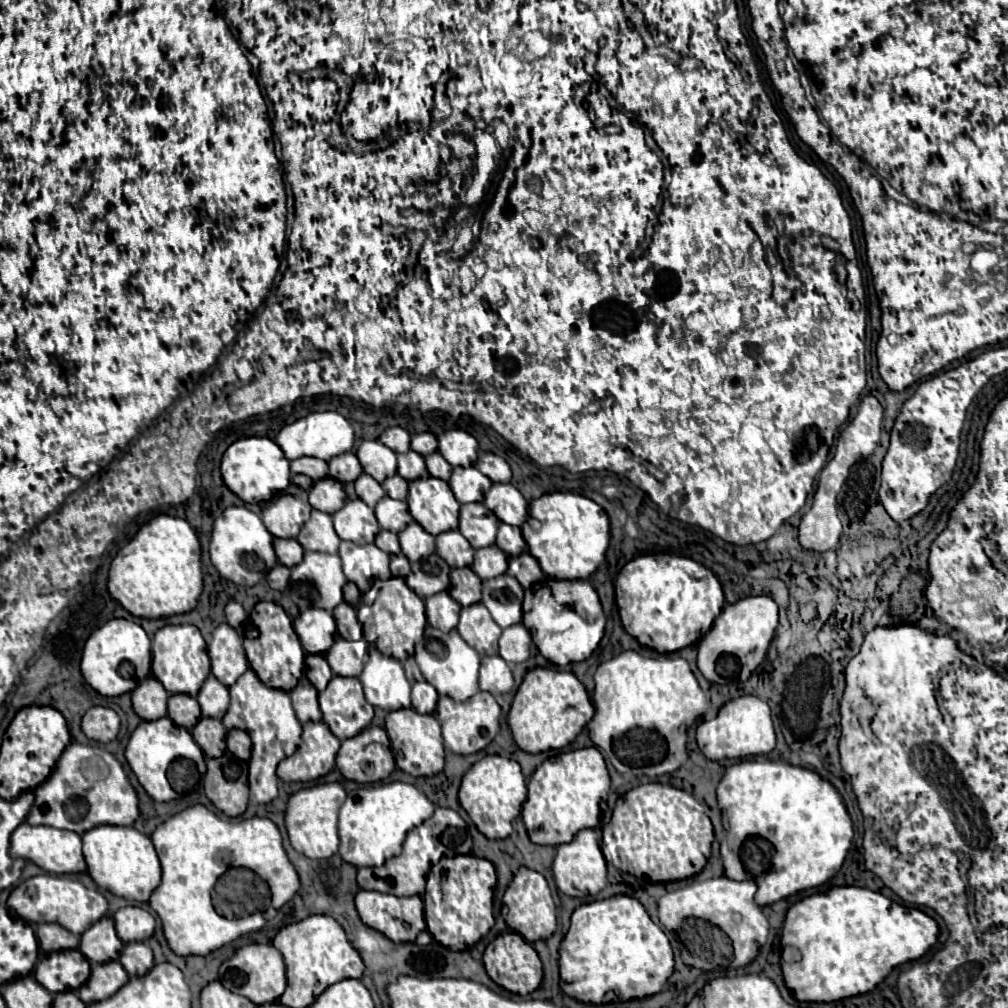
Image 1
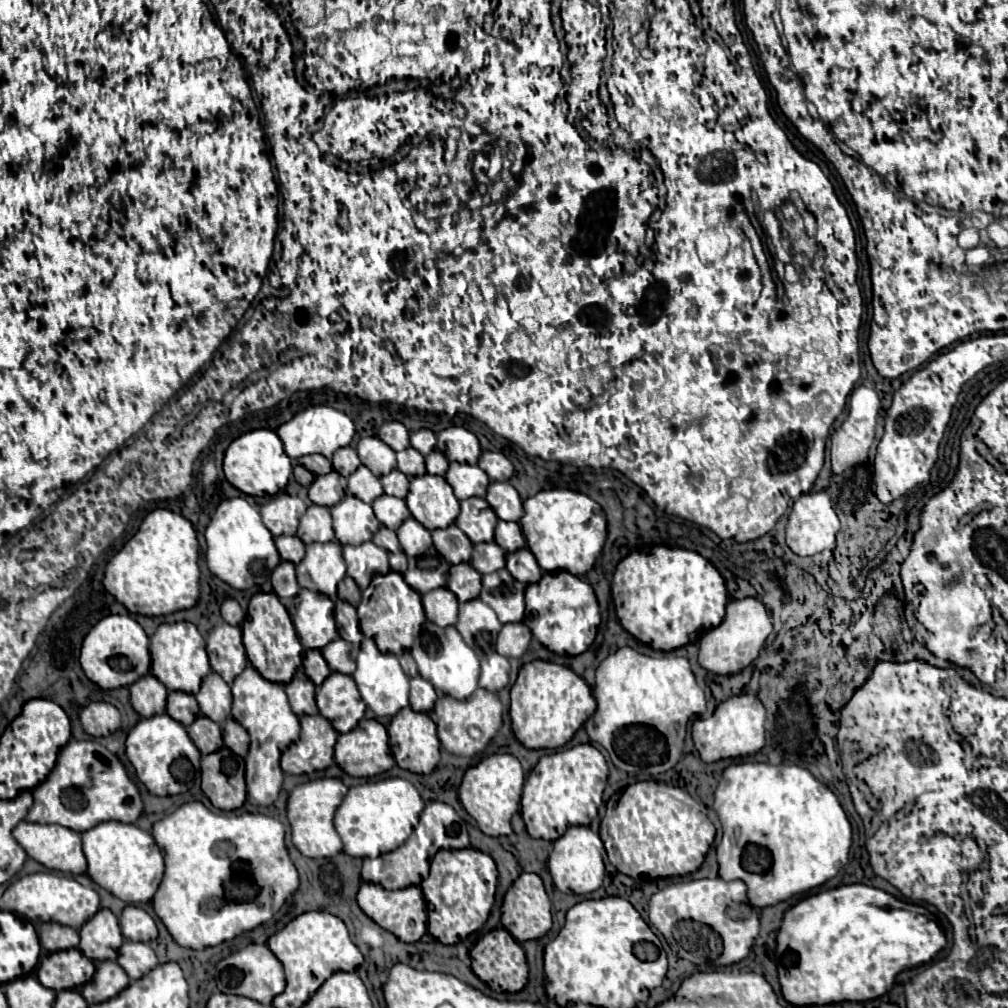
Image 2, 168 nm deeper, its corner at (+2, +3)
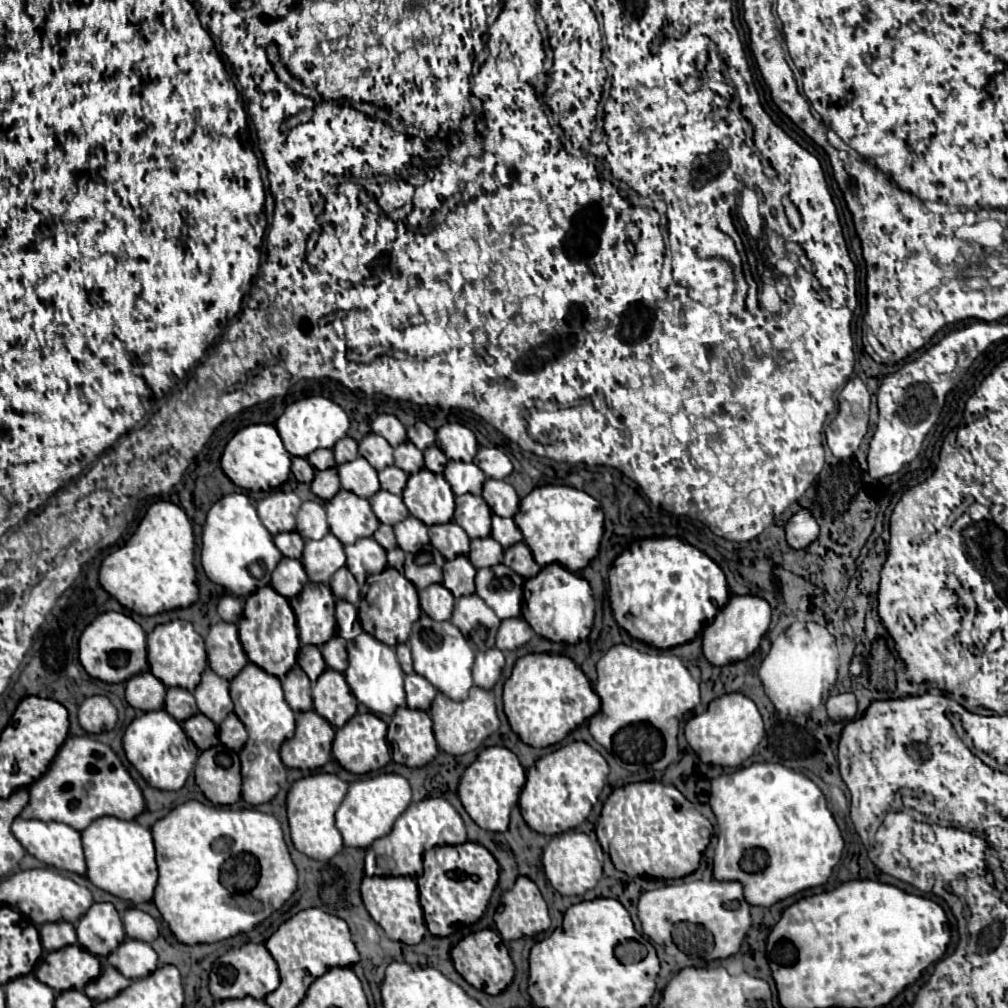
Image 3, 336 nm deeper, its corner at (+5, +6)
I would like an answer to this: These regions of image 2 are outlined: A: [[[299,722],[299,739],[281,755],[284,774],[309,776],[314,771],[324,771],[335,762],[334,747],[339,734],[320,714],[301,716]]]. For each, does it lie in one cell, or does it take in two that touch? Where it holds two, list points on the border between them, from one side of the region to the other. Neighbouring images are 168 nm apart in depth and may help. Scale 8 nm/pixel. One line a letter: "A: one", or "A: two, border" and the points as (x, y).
A: one

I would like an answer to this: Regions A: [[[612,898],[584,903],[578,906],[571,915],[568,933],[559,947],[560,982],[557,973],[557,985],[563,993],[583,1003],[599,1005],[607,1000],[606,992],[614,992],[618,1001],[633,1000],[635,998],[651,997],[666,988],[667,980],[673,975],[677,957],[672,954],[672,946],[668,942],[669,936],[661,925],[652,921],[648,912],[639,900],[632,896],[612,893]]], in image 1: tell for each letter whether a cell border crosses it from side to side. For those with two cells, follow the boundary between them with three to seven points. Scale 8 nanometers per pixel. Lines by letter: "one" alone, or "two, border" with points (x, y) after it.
A: one

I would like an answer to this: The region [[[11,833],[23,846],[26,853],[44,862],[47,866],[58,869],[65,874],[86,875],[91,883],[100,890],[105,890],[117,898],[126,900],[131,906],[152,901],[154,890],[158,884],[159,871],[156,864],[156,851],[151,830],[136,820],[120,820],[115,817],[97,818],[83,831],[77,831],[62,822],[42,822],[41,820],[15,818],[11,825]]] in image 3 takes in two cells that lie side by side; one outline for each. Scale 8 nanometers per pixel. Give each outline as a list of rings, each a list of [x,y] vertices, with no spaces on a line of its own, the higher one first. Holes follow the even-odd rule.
[[[15,818],[11,825],[11,833],[23,846],[26,853],[44,862],[47,866],[58,869],[65,874],[75,873],[86,875],[86,861],[82,847],[82,836],[80,831],[74,830],[62,822],[42,822],[41,820]]]
[[[102,817],[97,818],[97,821],[93,821],[80,833],[86,861],[86,878],[94,886],[128,901],[131,906],[152,901],[159,871],[150,829],[136,820]]]

